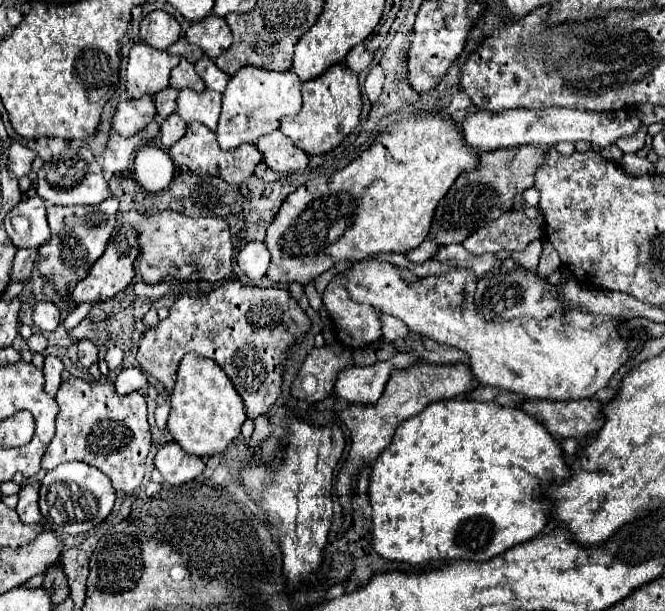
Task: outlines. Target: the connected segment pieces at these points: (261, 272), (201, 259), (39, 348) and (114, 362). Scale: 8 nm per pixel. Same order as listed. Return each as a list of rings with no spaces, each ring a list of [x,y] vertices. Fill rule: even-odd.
[[[247,243],[237,257],[239,269],[253,281],[265,277],[267,267],[269,267],[269,251],[265,243]]]
[[[125,211],[117,215],[119,225],[131,225],[137,233],[137,245],[141,249],[137,269],[145,283],[161,281],[223,281],[232,272],[233,245],[229,226],[219,217],[191,219],[177,211],[161,211],[145,217],[137,211]]]
[[[33,333],[33,335],[27,339],[27,347],[29,347],[33,353],[45,353],[45,349],[47,349],[47,339],[45,339],[41,333]]]
[[[111,347],[111,349],[107,351],[107,355],[105,355],[105,361],[107,361],[107,365],[109,365],[109,369],[111,369],[111,371],[113,371],[113,369],[117,369],[117,367],[121,367],[123,351],[121,351],[119,347]]]

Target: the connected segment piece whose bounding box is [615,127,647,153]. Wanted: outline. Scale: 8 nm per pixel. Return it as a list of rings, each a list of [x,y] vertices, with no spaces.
[[[641,127],[639,133],[631,135],[631,137],[621,137],[615,145],[623,151],[623,153],[637,153],[643,145],[645,145],[645,135],[647,135],[647,129]]]

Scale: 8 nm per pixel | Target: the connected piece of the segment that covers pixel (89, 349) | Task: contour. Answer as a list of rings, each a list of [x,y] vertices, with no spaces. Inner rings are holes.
[[[83,339],[81,343],[79,343],[79,363],[83,365],[83,367],[91,367],[93,363],[97,363],[97,347],[91,343],[91,341],[87,341],[87,339]]]

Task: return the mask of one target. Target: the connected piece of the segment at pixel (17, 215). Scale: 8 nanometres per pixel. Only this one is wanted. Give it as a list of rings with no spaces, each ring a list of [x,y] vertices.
[[[39,195],[17,203],[5,217],[5,229],[17,249],[39,249],[51,239],[45,217],[45,201]]]

